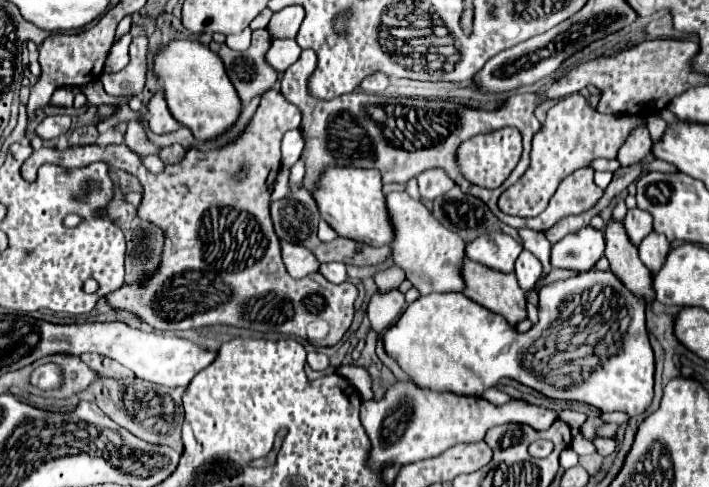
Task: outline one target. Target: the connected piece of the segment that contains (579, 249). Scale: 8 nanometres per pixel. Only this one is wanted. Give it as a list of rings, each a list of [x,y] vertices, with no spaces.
[[[586,225],[552,245],[550,263],[554,269],[572,269],[584,273],[596,265],[604,250],[604,233]]]

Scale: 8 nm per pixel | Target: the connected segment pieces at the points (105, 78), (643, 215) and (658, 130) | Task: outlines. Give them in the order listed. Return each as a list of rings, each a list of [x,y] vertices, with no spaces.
[[[134,37],[129,47],[130,63],[118,73],[104,73],[100,77],[104,91],[110,95],[140,95],[146,81],[146,55],[148,39]]]
[[[638,207],[628,209],[624,217],[624,227],[634,245],[640,245],[640,241],[652,231],[652,215],[648,211],[640,211]]]
[[[652,113],[652,115],[648,115],[646,117],[646,125],[648,125],[648,129],[650,129],[650,135],[652,135],[652,139],[660,139],[660,135],[666,131],[666,123],[664,123],[664,119],[658,115],[658,113]]]

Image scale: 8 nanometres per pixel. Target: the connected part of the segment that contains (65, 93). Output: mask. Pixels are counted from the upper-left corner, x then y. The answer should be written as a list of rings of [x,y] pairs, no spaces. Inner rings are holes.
[[[66,87],[66,89],[58,89],[54,95],[52,95],[52,105],[72,105],[72,99],[74,99],[74,89],[72,87]]]

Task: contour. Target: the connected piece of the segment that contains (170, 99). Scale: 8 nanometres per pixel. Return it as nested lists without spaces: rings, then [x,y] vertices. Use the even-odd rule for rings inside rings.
[[[170,41],[158,49],[154,55],[154,75],[162,83],[170,113],[188,127],[196,139],[206,141],[224,133],[242,111],[242,103],[224,71],[222,59],[200,41]]]

